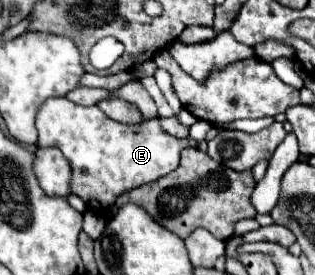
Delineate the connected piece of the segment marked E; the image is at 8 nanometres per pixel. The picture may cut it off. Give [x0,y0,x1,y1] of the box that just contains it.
[35,97,197,211]

